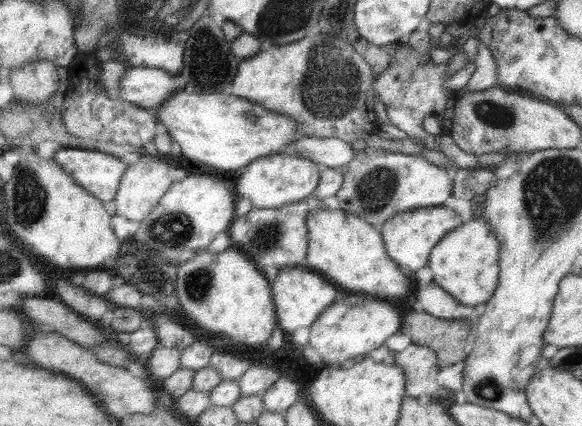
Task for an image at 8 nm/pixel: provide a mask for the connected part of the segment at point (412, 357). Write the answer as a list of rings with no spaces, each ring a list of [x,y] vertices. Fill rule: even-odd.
[[[411,344],[394,353],[390,360],[403,370],[406,396],[417,399],[422,394],[430,394],[436,397],[440,367],[437,365],[437,353],[431,348]]]

